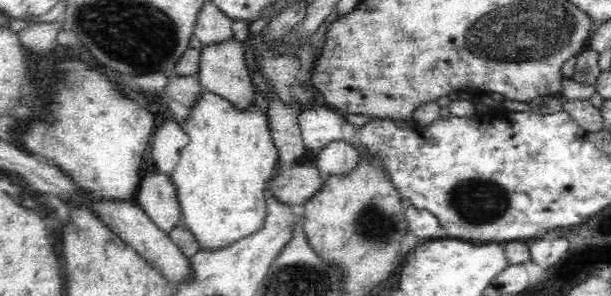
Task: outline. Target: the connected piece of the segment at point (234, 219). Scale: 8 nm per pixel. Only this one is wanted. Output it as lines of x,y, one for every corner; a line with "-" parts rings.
204,92
201,93
201,97
199,97
199,103
191,108
189,117
179,121
181,128
188,134
189,143
187,144
187,147
184,147
180,151
179,161
177,161
177,165
169,178
174,185
181,210
181,224
184,224
184,227
191,232
191,235
193,235
198,246
203,251
219,251
219,249
229,247
229,245
233,245
237,243
237,241
242,241
245,237
249,237
251,234
257,233
265,227
265,219
267,219
267,183
274,177
274,167
278,163
278,149
271,138
268,121
264,116
265,112
266,108
264,105
260,105
260,103
257,103
255,107
251,107
251,109
247,109
247,111
239,111
234,105
231,105
222,97
219,97
214,93

